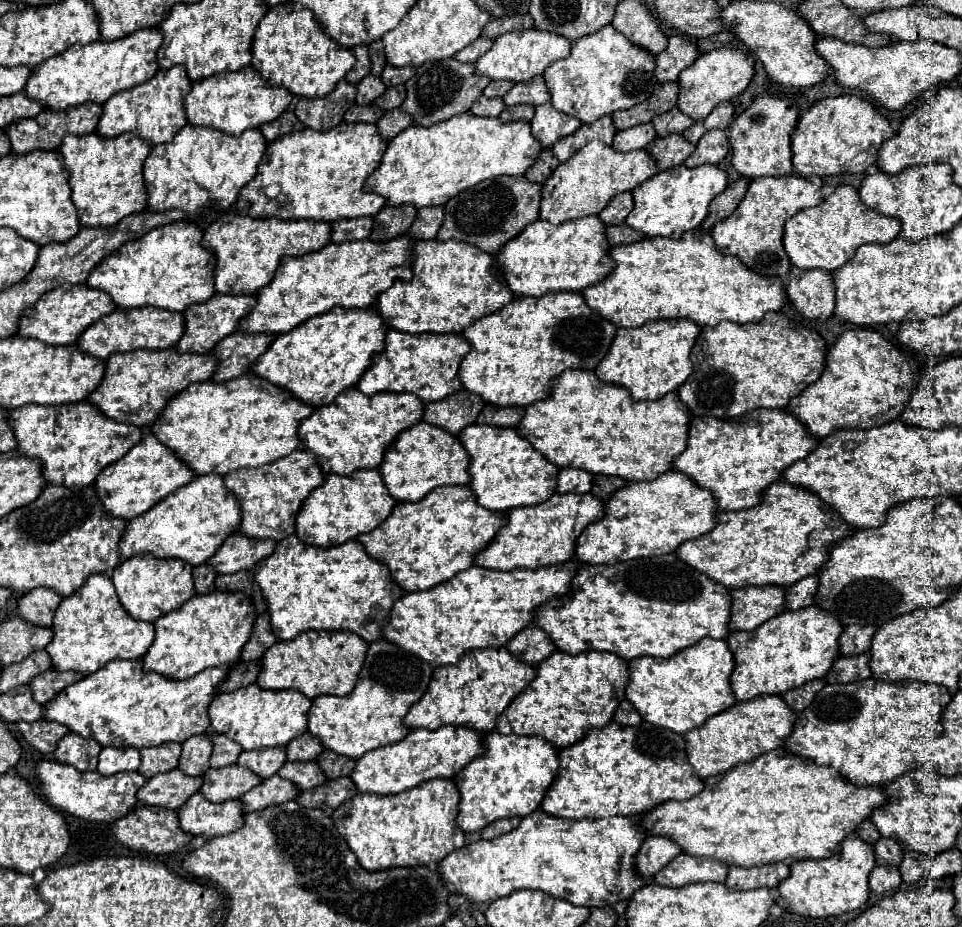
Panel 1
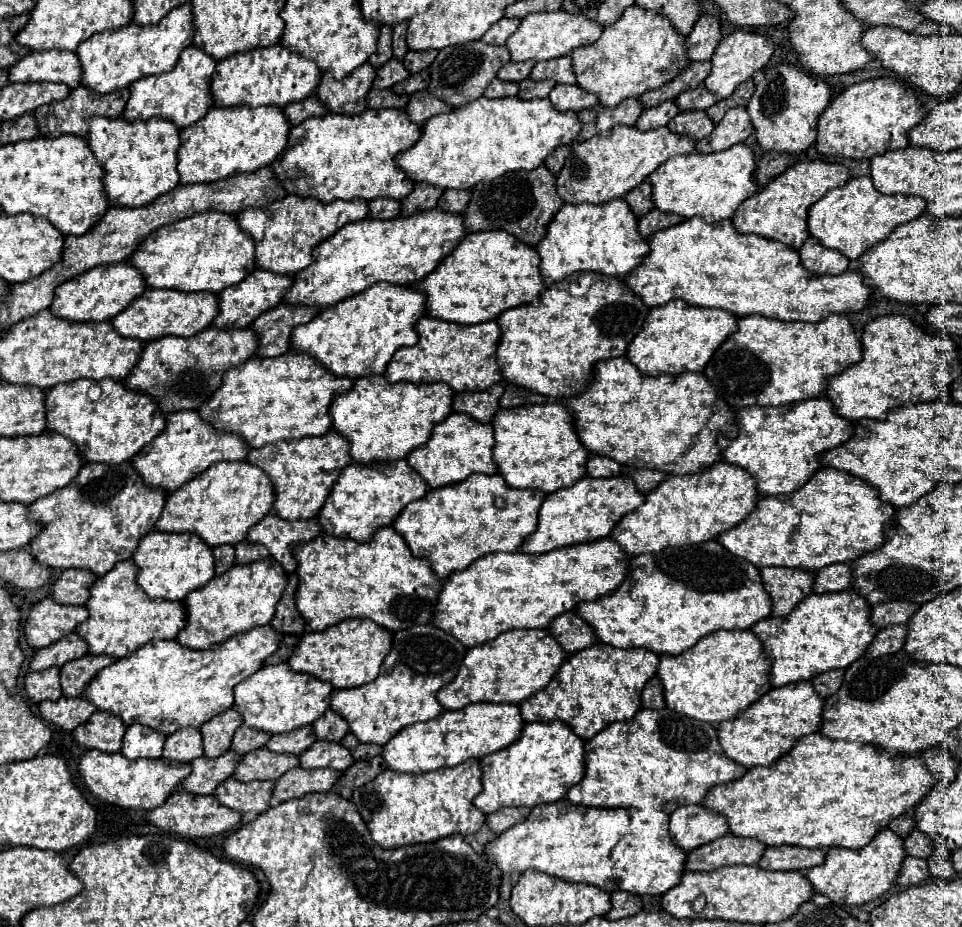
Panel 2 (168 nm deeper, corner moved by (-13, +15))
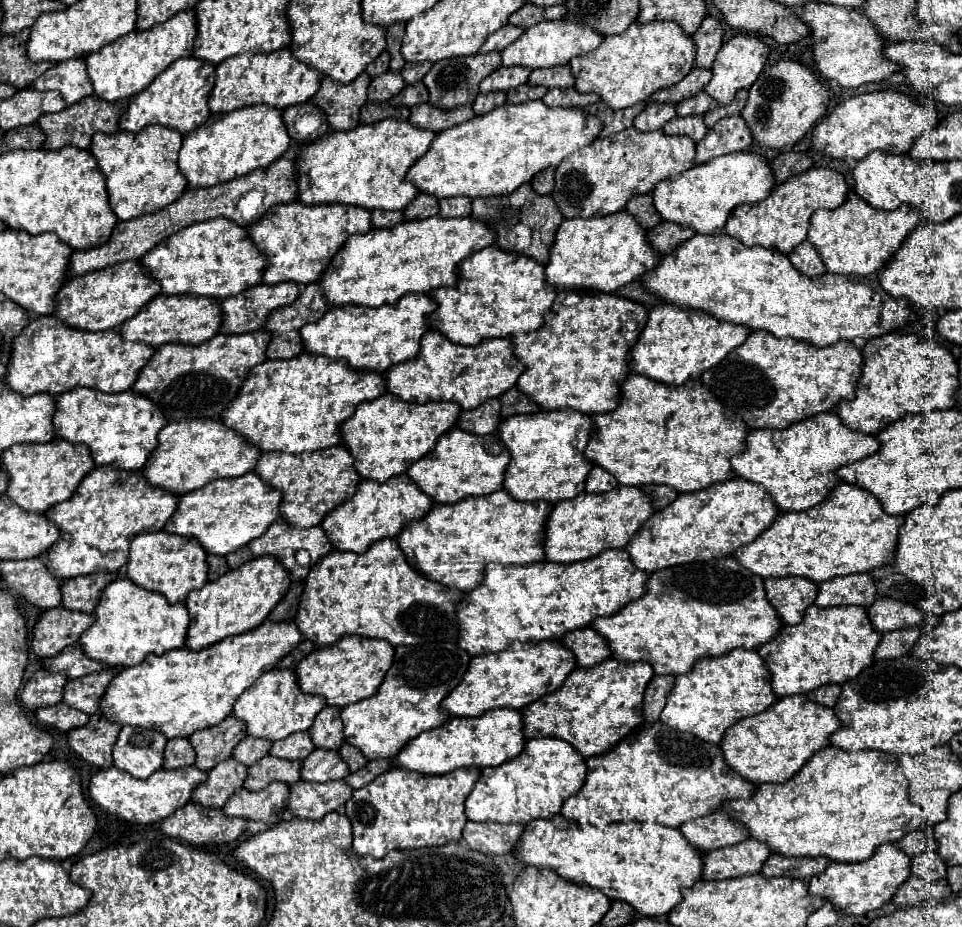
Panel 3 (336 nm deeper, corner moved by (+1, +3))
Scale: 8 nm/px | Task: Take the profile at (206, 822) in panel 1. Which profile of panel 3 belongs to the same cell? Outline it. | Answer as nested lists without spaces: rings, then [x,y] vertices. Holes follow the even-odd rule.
[[[270,784],[258,792],[238,790],[226,800],[222,812],[226,816],[240,816],[252,822],[278,824],[282,820],[282,804],[286,802],[286,784]]]

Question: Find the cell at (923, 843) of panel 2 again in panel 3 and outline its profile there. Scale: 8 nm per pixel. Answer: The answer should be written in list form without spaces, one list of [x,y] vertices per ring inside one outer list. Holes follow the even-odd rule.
[[[924,852],[924,854],[918,854],[910,860],[910,870],[912,874],[916,876],[922,876],[924,880],[928,882],[934,882],[934,880],[940,880],[946,876],[946,864],[940,856],[936,856],[936,852]]]

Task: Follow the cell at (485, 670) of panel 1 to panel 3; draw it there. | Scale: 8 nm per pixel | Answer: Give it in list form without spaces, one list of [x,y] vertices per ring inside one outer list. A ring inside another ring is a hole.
[[[546,640],[546,642],[514,642],[514,644],[510,644],[508,648],[504,648],[500,652],[472,658],[462,682],[440,702],[440,708],[444,712],[448,712],[450,716],[480,716],[480,714],[484,714],[488,710],[494,710],[494,708],[522,710],[526,704],[532,704],[534,700],[538,700],[538,698],[554,692],[554,688],[562,686],[562,680],[574,668],[576,668],[574,654],[558,642],[556,644],[552,640]]]

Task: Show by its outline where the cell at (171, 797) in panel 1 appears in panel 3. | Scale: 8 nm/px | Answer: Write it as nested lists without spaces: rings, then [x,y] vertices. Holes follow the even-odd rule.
[[[228,758],[218,762],[212,770],[208,770],[208,778],[204,784],[198,784],[192,790],[192,800],[206,808],[220,808],[246,778],[246,766]]]

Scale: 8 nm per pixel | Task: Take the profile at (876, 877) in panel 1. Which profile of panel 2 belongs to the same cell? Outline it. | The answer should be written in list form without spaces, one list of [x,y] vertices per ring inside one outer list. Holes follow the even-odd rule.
[[[908,856],[904,860],[904,864],[902,864],[902,870],[900,870],[900,876],[898,876],[898,884],[900,886],[916,886],[916,884],[924,882],[928,876],[930,876],[930,872],[928,872],[926,860]]]

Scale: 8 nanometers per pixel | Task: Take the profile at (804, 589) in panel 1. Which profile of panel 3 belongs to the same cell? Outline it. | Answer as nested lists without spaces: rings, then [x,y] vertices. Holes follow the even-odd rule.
[[[850,574],[850,576],[834,576],[822,584],[818,584],[816,604],[826,606],[844,606],[844,604],[858,604],[870,606],[874,596],[874,582],[870,574]]]

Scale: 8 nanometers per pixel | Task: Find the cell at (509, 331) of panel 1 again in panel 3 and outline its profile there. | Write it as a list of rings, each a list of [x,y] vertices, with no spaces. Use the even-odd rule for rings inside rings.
[[[556,290],[556,298],[554,298],[554,304],[552,304],[552,314],[546,316],[544,324],[534,330],[534,332],[526,332],[526,334],[514,334],[510,336],[510,342],[514,346],[514,356],[526,366],[524,372],[520,374],[518,382],[516,382],[516,388],[520,392],[524,392],[526,396],[530,396],[532,400],[536,400],[536,404],[542,408],[542,410],[576,410],[576,412],[584,412],[584,414],[598,414],[598,412],[610,412],[616,408],[618,404],[618,398],[620,398],[620,382],[626,378],[626,374],[630,372],[628,370],[628,354],[630,354],[630,348],[634,346],[638,334],[642,332],[642,328],[646,326],[646,318],[644,318],[644,312],[648,314],[648,308],[644,310],[646,306],[634,302],[634,300],[628,300],[624,296],[616,296],[616,294],[606,294],[606,292],[583,292],[578,294],[574,290]]]

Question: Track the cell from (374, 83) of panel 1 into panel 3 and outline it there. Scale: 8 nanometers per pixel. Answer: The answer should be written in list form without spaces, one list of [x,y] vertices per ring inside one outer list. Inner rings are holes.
[[[388,70],[388,72],[372,78],[372,82],[368,86],[368,100],[372,100],[372,102],[384,102],[384,100],[396,96],[404,86],[406,84],[404,84],[402,76],[398,72]]]

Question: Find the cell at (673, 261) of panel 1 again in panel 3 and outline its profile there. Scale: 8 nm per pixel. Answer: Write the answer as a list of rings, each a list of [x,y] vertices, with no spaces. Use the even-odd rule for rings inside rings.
[[[696,234],[686,244],[678,244],[674,252],[660,258],[658,266],[646,272],[642,278],[642,288],[666,304],[686,310],[708,312],[720,322],[742,324],[750,330],[766,330],[778,338],[800,338],[816,346],[828,346],[838,340],[854,338],[874,338],[886,332],[896,330],[898,326],[908,324],[916,316],[912,314],[908,302],[888,296],[882,286],[872,276],[840,276],[840,274],[822,274],[818,278],[806,278],[794,270],[786,254],[776,250],[766,250],[762,246],[742,246],[738,240],[728,234]]]

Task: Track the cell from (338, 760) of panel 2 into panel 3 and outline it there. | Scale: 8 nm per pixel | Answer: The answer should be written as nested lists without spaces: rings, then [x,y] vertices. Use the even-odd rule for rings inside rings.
[[[314,750],[308,758],[302,760],[300,776],[306,782],[330,782],[344,778],[348,774],[348,766],[340,760],[334,750]]]

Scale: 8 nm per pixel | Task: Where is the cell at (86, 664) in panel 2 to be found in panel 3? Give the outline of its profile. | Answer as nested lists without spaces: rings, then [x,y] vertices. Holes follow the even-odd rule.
[[[106,668],[100,672],[86,674],[82,678],[68,680],[62,690],[62,702],[70,708],[78,708],[86,714],[98,714],[98,700],[102,698],[108,682],[114,678],[114,670]]]

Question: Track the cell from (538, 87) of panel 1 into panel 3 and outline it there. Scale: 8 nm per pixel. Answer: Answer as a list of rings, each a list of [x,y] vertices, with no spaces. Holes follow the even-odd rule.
[[[570,66],[540,68],[540,70],[532,70],[528,84],[530,86],[544,86],[544,88],[572,88],[574,78],[570,72]]]

